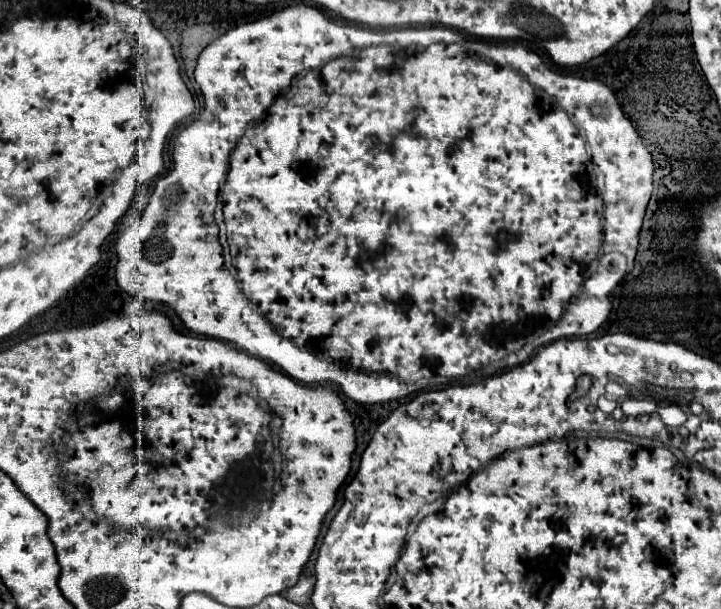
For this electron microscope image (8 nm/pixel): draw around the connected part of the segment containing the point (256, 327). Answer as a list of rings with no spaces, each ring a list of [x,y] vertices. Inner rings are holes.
[[[294,2],[282,8],[282,10],[266,16],[266,18],[260,18],[260,20],[236,26],[236,28],[228,30],[224,36],[216,38],[210,46],[206,46],[206,50],[202,50],[202,54],[198,58],[198,66],[194,70],[194,78],[196,78],[196,82],[198,82],[198,86],[200,86],[200,90],[204,94],[206,108],[204,108],[204,112],[200,114],[198,120],[194,120],[192,124],[188,124],[184,130],[178,132],[178,138],[174,140],[174,150],[172,150],[172,162],[174,162],[172,170],[166,172],[164,176],[160,176],[156,180],[154,192],[148,198],[148,204],[146,204],[142,216],[116,242],[116,254],[118,254],[116,282],[118,282],[118,286],[141,303],[144,300],[152,300],[152,302],[160,302],[160,304],[170,306],[178,314],[178,318],[182,320],[184,328],[188,328],[194,334],[202,334],[202,336],[208,336],[208,338],[230,342],[232,346],[248,352],[254,358],[260,358],[264,362],[280,366],[290,378],[294,378],[298,382],[338,386],[350,400],[360,402],[360,404],[388,402],[388,400],[396,400],[396,398],[408,396],[412,392],[426,390],[426,386],[422,386],[424,378],[428,382],[442,384],[442,380],[460,378],[464,374],[470,374],[474,370],[482,370],[482,366],[490,366],[490,364],[500,362],[504,358],[510,360],[512,356],[520,356],[520,362],[524,362],[540,346],[546,346],[546,344],[550,344],[554,340],[560,340],[560,338],[586,336],[586,334],[598,330],[602,326],[602,322],[606,322],[606,318],[608,318],[608,314],[612,310],[610,292],[616,288],[616,284],[621,282],[624,276],[634,267],[634,256],[636,256],[636,248],[638,248],[638,234],[640,234],[640,228],[642,228],[646,206],[648,206],[648,202],[652,198],[652,190],[654,190],[654,186],[652,186],[652,176],[654,176],[652,154],[642,144],[642,138],[634,130],[632,122],[624,116],[624,112],[622,112],[622,108],[620,108],[614,92],[606,84],[602,84],[597,79],[587,79],[570,72],[552,71],[542,62],[542,58],[538,54],[532,50],[528,50],[520,42],[513,45],[494,45],[494,43],[485,40],[475,41],[470,42],[462,34],[458,34],[456,30],[441,25],[434,25],[433,28],[401,28],[375,32],[375,30],[361,25],[341,24],[332,21],[326,18],[316,6],[308,6],[308,4],[302,4],[302,2]],[[220,182],[224,182],[224,216],[220,201],[218,201],[214,211],[214,204],[218,200]],[[218,232],[226,232],[226,236],[228,236],[228,246],[230,246],[230,254],[232,254],[234,268],[236,268],[236,274],[238,274],[240,290],[242,290],[242,294],[246,294],[246,310],[242,310],[242,300],[234,300],[232,298],[232,288],[230,288],[230,280],[228,278],[226,278],[226,282],[224,282],[224,278],[220,278],[224,296],[228,296],[228,298],[226,300],[216,300],[216,274],[218,274],[218,270],[226,270],[226,268],[222,268],[224,266],[224,258],[222,258],[222,246],[220,246],[218,240]]]

